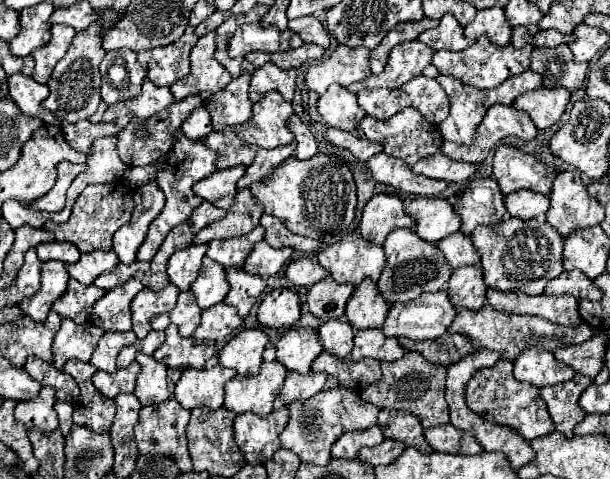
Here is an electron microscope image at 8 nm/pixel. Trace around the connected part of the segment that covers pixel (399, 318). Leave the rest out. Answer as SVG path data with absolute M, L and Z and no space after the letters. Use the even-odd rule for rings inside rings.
M446 292L426 294L406 304L394 304L386 316L382 332L386 336L406 336L414 340L434 340L446 334L456 316Z

